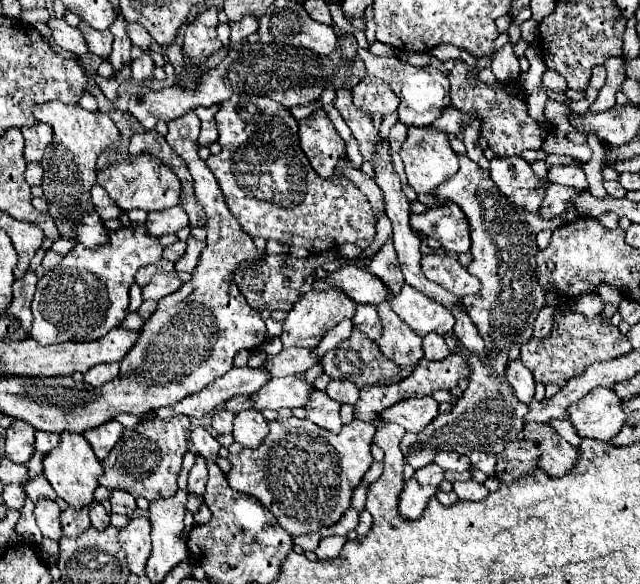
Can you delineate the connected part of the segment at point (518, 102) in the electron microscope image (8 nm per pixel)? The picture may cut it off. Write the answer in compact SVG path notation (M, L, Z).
M458 60L454 70L448 74L452 90L450 90L450 98L452 98L452 106L462 110L464 114L472 114L478 116L482 128L480 134L488 140L488 146L492 148L492 152L500 158L510 158L510 156L520 156L524 150L540 150L544 144L544 138L550 134L550 128L544 124L538 124L536 120L532 120L528 116L528 104L524 100L524 96L512 96L504 92L504 82L496 82L494 86L486 86L484 82L476 80L474 86L470 86L468 80L468 66L464 64L464 60Z

